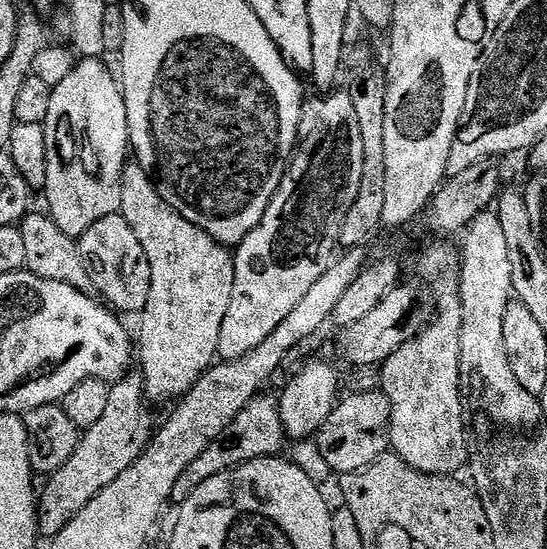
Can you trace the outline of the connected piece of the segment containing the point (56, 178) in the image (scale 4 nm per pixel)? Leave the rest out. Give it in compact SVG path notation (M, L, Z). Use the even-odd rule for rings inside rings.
M99 58L80 59L74 70L69 74L69 78L64 78L61 83L52 87L51 97L49 98L49 114L42 124L45 130L45 146L47 147L47 187L45 195L47 195L48 209L46 208L46 211L51 219L57 222L57 226L61 226L63 233L72 238L83 236L85 230L89 230L89 226L93 226L93 222L101 222L101 218L116 215L123 206L123 170L129 163L129 149L131 146L129 122L127 121L125 98L123 97L120 81L117 79L116 73L114 76L102 62L103 60Z

